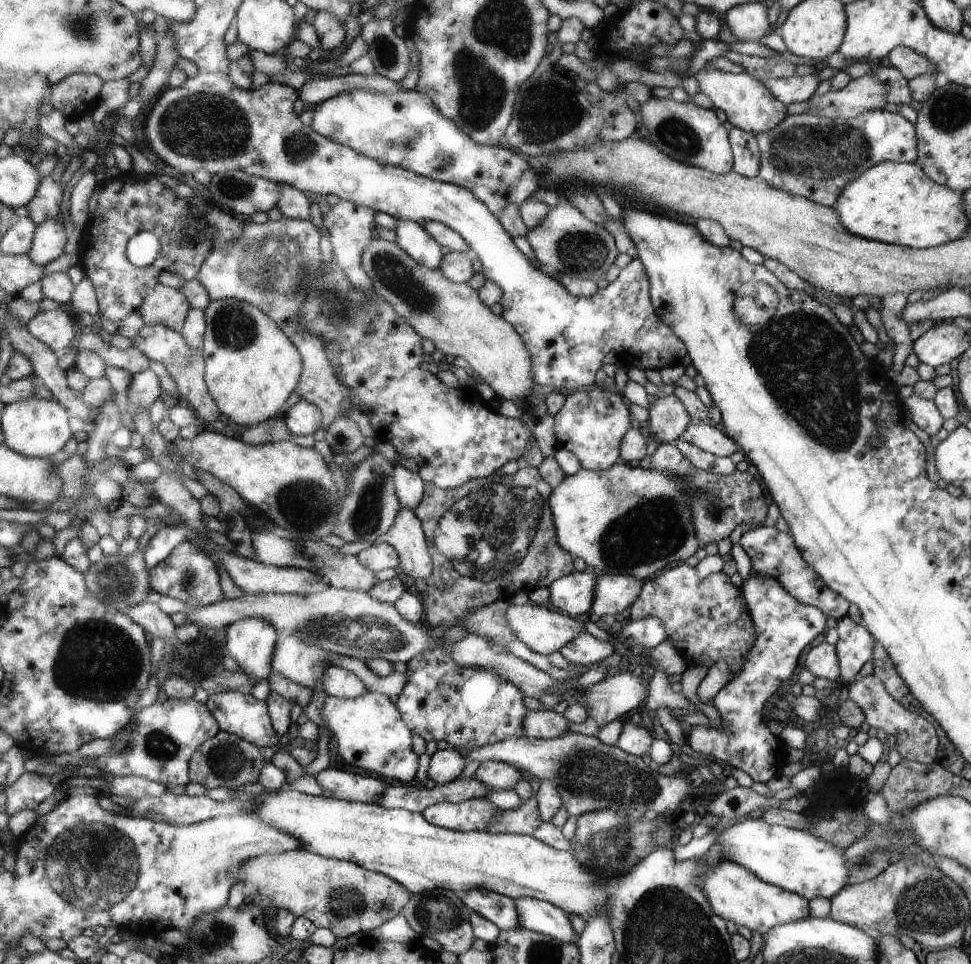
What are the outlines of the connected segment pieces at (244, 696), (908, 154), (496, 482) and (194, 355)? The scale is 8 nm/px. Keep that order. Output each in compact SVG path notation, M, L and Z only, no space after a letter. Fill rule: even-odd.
M240 691L229 693L212 693L207 698L205 705L215 716L221 730L239 736L242 740L247 740L250 744L257 747L274 746L279 744L280 734L275 730L274 722L268 710L267 702L254 698L250 693Z
M885 109L858 117L829 119L788 115L780 125L757 136L761 152L758 177L770 186L835 208L845 187L881 162L914 163L919 158L914 124Z
M521 465L513 475L498 475L492 473L490 477L468 481L466 484L456 487L455 489L443 489L432 483L425 483L424 494L419 506L415 508L415 515L420 519L429 553L433 562L432 574L426 580L417 580L415 582L417 592L420 594L418 598L422 601L424 614L423 621L428 628L435 626L449 626L461 624L463 617L475 608L492 604L497 600L503 600L510 603L510 599L516 592L524 591L528 593L531 590L542 587L548 588L554 581L570 574L575 570L573 562L574 558L568 551L565 551L558 543L555 521L553 512L550 509L550 498L554 488L543 478L538 467L532 465Z
M144 325L139 334L133 338L133 345L147 356L151 362L160 362L172 377L179 390L181 399L197 414L206 428L212 427L222 419L218 404L205 383L205 362L202 350L193 351L181 333L162 325Z

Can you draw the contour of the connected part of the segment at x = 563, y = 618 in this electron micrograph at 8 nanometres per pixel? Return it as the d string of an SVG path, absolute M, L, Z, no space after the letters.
M530 602L525 605L511 604L507 610L506 618L513 635L516 635L520 642L524 642L530 650L540 654L549 655L560 651L574 641L580 633L587 632L584 618L566 614L551 606L538 606Z

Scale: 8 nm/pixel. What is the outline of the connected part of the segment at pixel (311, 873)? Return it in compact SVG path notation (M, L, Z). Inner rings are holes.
M304 850L268 853L251 858L243 862L237 871L236 883L239 881L253 884L257 887L257 892L261 888L267 889L268 897L272 898L271 912L278 909L289 910L295 917L304 917L317 927L328 928L340 939L378 928L391 918L402 914L412 898L411 892L403 883L396 882L395 879L388 878L387 875L369 871L354 862L329 859Z

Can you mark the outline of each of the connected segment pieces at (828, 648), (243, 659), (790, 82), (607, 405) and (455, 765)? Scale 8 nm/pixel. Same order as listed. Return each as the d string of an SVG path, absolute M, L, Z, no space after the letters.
M825 641L812 648L804 658L804 666L816 677L839 682L841 670L834 644Z
M261 618L237 620L229 624L223 652L232 656L240 671L248 678L259 681L271 674L275 656L275 629Z
M819 73L818 75L780 77L779 79L765 78L762 82L771 90L772 95L780 98L788 106L794 102L810 100L810 96L824 79L825 77Z
M601 384L592 387L584 387L573 392L567 392L564 405L553 417L554 434L560 448L570 451L578 458L582 469L601 471L610 468L621 461L619 450L622 448L623 437L630 432L632 418L626 408L626 402L622 400L620 393L613 388L600 388Z
M450 746L445 750L438 749L431 756L427 776L436 784L445 785L458 779L467 764L467 758L458 749Z

